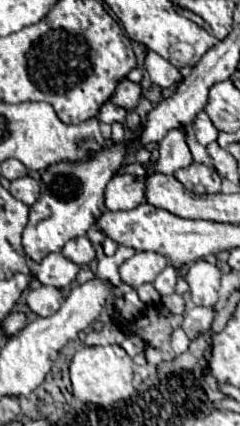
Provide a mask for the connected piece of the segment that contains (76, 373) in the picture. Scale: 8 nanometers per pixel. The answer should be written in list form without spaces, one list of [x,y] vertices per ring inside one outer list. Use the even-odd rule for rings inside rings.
[[[85,346],[81,348],[73,360],[71,360],[71,384],[73,384],[73,396],[81,400],[83,404],[97,404],[97,406],[109,406],[117,400],[123,400],[131,396],[133,392],[133,360],[129,354],[117,346]]]

